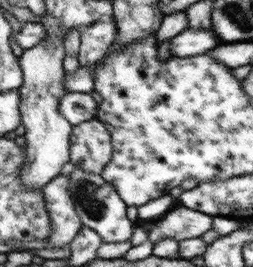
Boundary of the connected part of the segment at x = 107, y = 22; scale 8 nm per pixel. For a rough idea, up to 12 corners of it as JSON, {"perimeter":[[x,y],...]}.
{"perimeter":[[112,17],[80,31],[81,67],[92,67],[116,39]]}

